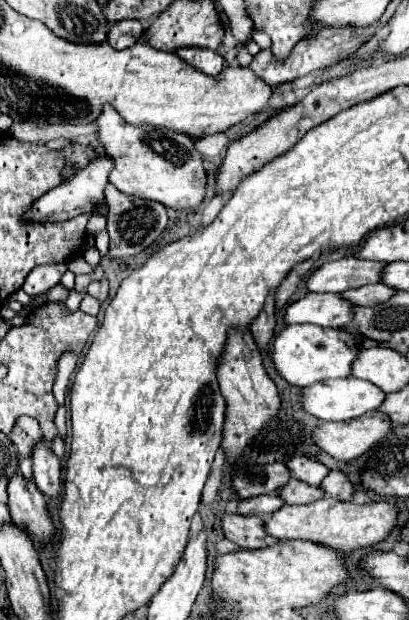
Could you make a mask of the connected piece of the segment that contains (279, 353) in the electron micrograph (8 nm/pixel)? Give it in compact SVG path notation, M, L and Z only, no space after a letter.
M289 325L271 343L271 359L277 375L281 375L289 385L313 385L325 379L349 377L349 365L357 357L359 347L355 339L341 329L325 329L319 325Z

